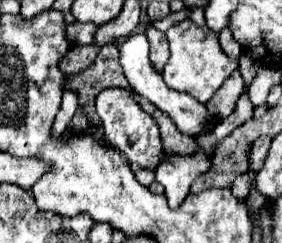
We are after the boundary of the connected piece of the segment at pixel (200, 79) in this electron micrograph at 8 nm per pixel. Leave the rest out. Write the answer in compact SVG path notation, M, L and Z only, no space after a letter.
M190 19L170 27L166 31L166 37L170 41L170 59L162 69L162 77L166 85L174 91L182 91L198 99L200 103L206 103L214 91L224 83L226 77L238 67L236 61L232 61L220 47L218 43L218 33L206 29L206 27L196 27Z

